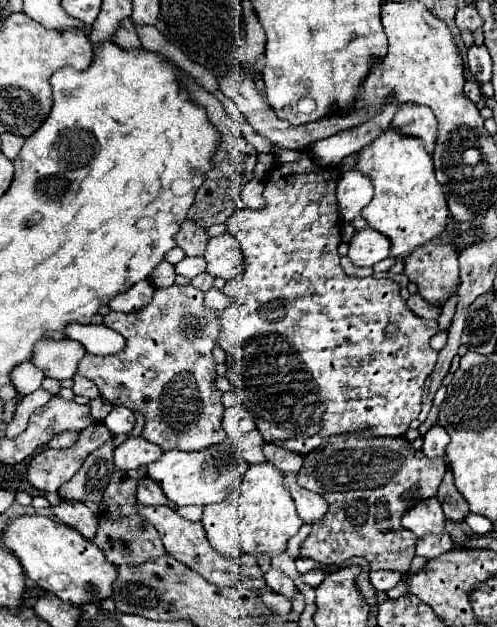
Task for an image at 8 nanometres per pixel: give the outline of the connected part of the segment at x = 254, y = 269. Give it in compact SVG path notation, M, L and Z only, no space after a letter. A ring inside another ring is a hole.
M301 152L301 160L293 164L285 164L275 168L269 174L269 180L265 182L263 200L265 206L261 210L241 208L227 220L227 230L235 236L235 240L241 244L245 252L245 274L241 278L233 278L225 284L223 292L233 296L233 306L221 312L221 334L219 334L219 346L229 354L227 362L227 378L231 384L231 390L235 392L239 404L243 404L249 414L255 418L257 430L261 432L263 440L269 444L277 444L285 450L291 450L295 454L311 454L313 450L321 448L329 436L335 434L355 434L367 430L373 438L381 436L405 436L409 424L419 416L421 412L421 396L423 396L423 384L427 376L433 372L437 364L437 352L429 346L429 340L439 332L439 324L435 320L425 318L413 318L409 314L409 308L405 306L405 300L399 296L399 284L393 280L375 280L375 278L353 278L347 276L339 264L339 244L341 244L341 228L339 228L339 212L337 212L337 200L335 200L335 174L333 170L317 166L315 160L311 160L309 152ZM395 322L397 332L393 336L385 336L387 324Z

